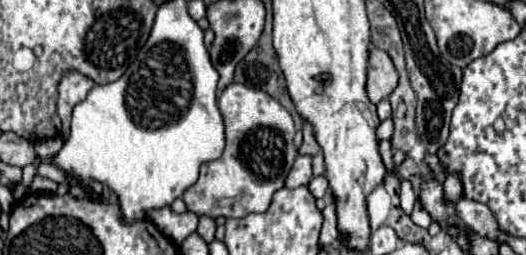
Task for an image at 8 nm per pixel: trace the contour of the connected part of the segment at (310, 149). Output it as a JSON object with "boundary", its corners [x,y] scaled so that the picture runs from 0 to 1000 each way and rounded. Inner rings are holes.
{"boundary":[[[580,482],[576,498],[576,561],[568,576],[568,608],[603,608],[606,600],[606,569],[595,537],[595,506],[587,482]]]}

